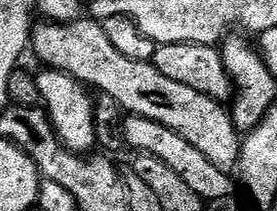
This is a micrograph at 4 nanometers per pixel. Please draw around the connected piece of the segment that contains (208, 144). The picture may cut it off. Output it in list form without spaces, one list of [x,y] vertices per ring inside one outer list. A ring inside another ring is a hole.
[[[82,16],[75,22],[39,21],[31,30],[31,54],[38,58],[42,67],[58,70],[71,76],[76,82],[102,90],[109,98],[114,98],[129,116],[155,120],[171,132],[179,132],[187,144],[195,144],[211,164],[229,172],[236,167],[241,158],[242,131],[233,123],[233,115],[222,103],[179,84],[176,80],[163,76],[152,61],[138,60],[123,56],[107,40],[107,32],[102,23]]]

